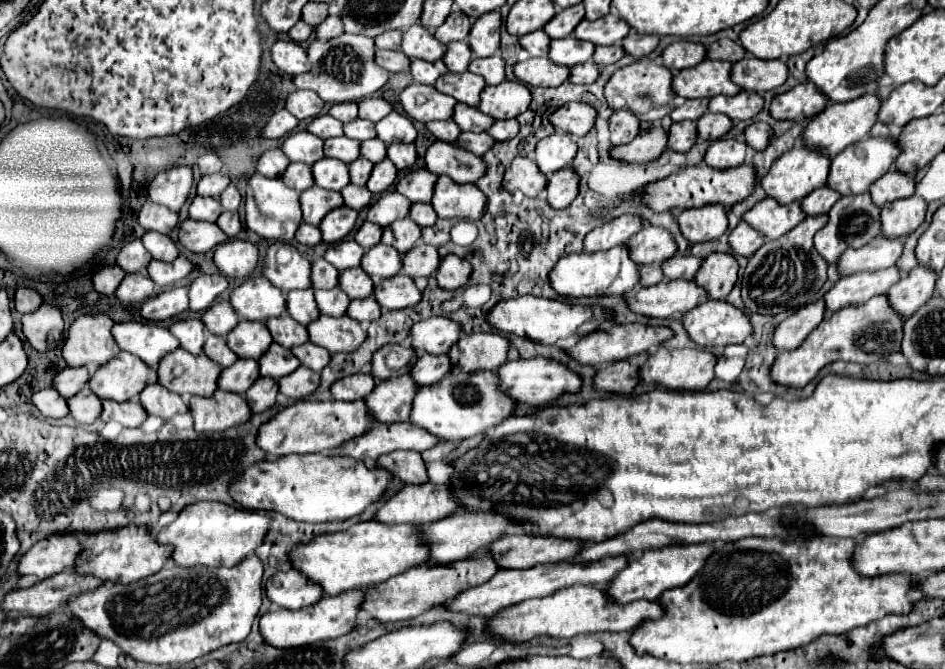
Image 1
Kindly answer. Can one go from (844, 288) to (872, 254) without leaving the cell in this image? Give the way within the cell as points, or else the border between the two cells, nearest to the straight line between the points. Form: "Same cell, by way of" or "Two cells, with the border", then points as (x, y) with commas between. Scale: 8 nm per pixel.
Two cells, with the border (840, 278), (861, 271), (878, 271), (879, 269), (886, 269), (887, 267), (896, 266)

